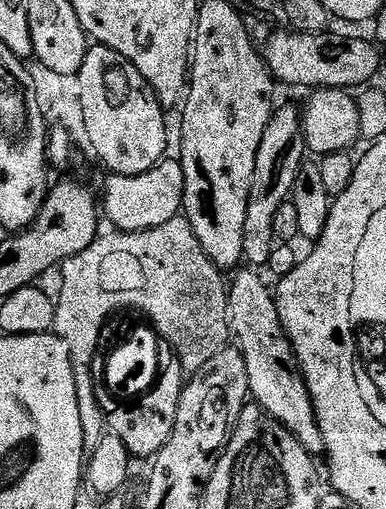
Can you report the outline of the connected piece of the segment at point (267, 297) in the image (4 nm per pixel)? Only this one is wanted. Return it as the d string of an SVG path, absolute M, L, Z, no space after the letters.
M237 270L235 272L237 275L230 279L228 317L235 346L240 348L242 357L246 361L248 389L251 398L254 400L255 406L261 407L266 413L270 413L270 417L274 417L287 431L294 433L294 437L298 437L298 441L302 441L302 445L313 457L323 456L325 449L322 429L316 424L314 405L304 375L300 372L300 363L296 360L296 351L292 348L292 342L288 340L288 334L284 332L284 326L276 308L276 297L273 288L264 284L264 279L260 276L263 274L259 270L247 270Z

